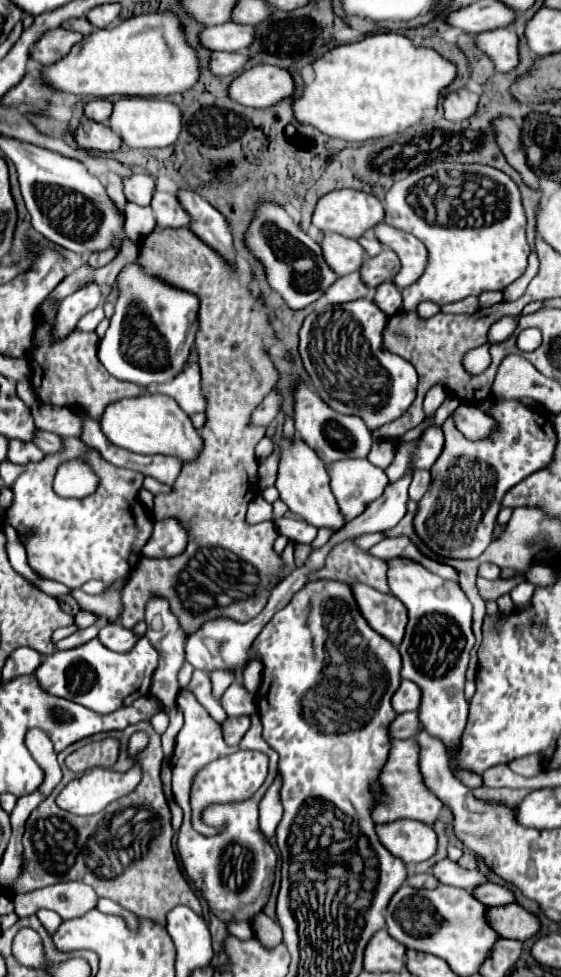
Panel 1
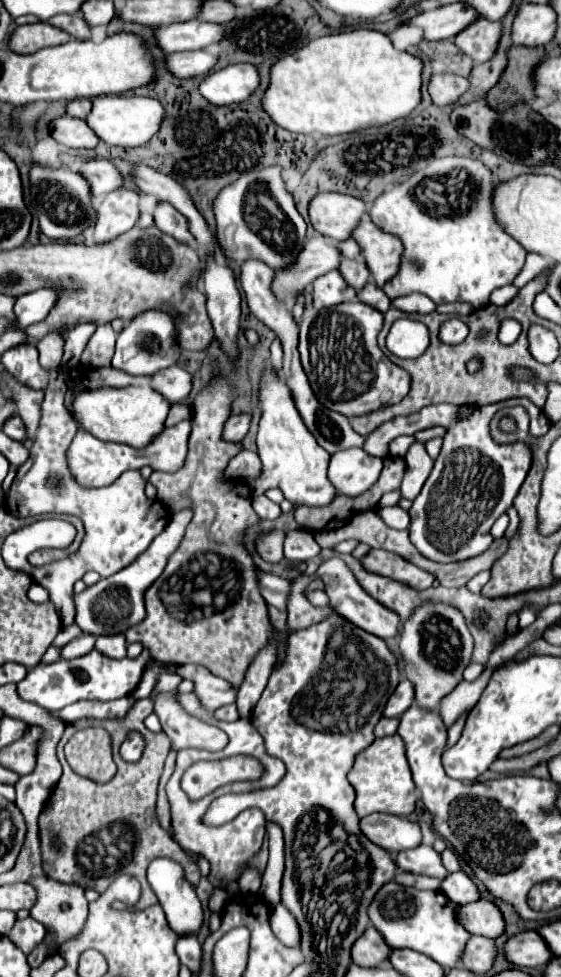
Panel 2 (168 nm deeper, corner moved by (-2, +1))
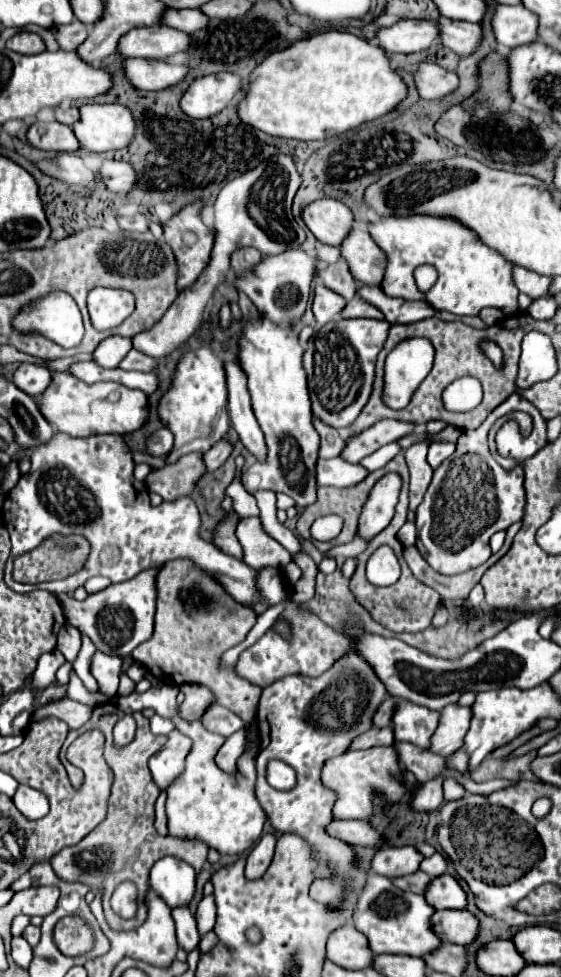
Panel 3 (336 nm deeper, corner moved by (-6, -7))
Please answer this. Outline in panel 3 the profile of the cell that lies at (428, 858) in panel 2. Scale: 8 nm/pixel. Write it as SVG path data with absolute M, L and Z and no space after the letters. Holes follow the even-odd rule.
M414 846L382 848L372 858L372 872L384 874L386 878L394 880L394 878L418 872L422 860L424 856Z

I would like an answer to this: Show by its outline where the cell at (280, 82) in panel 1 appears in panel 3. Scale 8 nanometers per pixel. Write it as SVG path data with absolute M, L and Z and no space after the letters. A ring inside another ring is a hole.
M232 72L196 78L180 100L182 110L192 118L210 118L222 112L242 92L242 82Z

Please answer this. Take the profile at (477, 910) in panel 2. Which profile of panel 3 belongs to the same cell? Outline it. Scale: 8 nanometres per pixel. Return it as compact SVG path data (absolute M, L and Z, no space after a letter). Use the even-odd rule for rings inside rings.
M436 910L432 916L432 924L436 934L444 938L444 942L452 944L472 944L478 938L480 922L468 910Z

